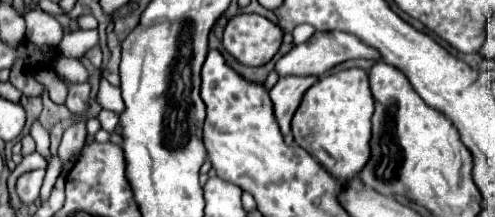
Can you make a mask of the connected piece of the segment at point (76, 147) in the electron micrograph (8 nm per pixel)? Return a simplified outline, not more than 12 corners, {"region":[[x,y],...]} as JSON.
{"region":[[84,122],[64,132],[58,146],[62,164],[80,154],[86,140]]}

